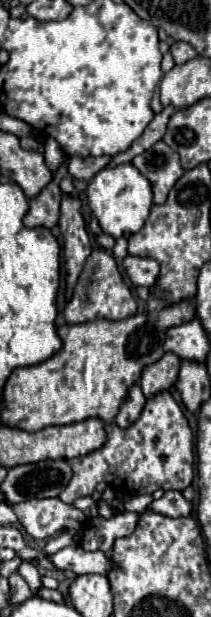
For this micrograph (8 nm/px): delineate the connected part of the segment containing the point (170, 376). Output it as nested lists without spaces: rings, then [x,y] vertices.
[[[164,354],[156,364],[148,366],[142,372],[140,388],[144,396],[152,400],[160,392],[168,392],[172,386],[176,386],[178,372],[180,372],[180,358],[176,358],[174,354]]]

